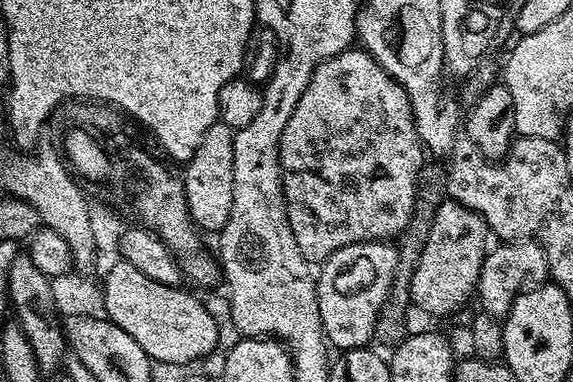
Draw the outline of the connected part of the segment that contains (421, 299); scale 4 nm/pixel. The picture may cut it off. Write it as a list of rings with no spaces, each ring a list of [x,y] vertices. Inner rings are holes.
[[[452,198],[442,200],[431,222],[431,234],[427,234],[427,246],[423,246],[421,255],[416,257],[408,299],[433,316],[455,311],[468,296],[476,293],[488,240],[491,233],[478,212]]]

